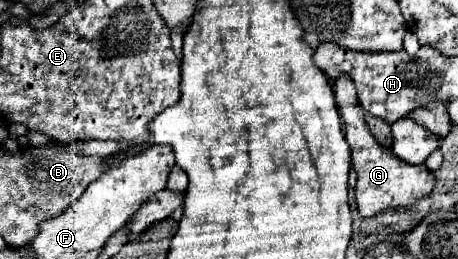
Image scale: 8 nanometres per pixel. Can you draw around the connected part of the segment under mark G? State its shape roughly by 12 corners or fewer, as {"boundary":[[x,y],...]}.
{"boundary":[[348,74],[334,78],[358,174],[360,216],[414,206],[434,188],[424,164],[400,162],[364,122]]}

